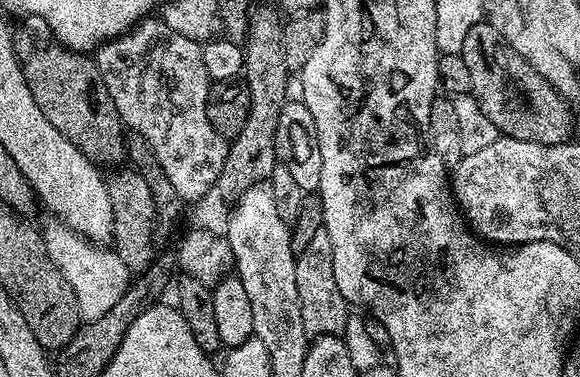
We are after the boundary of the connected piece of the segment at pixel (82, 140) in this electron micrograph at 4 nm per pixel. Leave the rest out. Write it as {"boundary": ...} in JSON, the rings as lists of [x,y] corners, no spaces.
{"boundary":[[[59,43],[51,44],[32,45],[25,53],[23,50],[20,57],[20,66],[26,75],[30,95],[34,95],[34,103],[42,107],[42,115],[46,115],[46,119],[50,119],[50,123],[54,123],[78,151],[97,162],[123,158],[126,126],[114,107],[114,99],[110,99],[101,66],[91,56],[65,49]]]}

